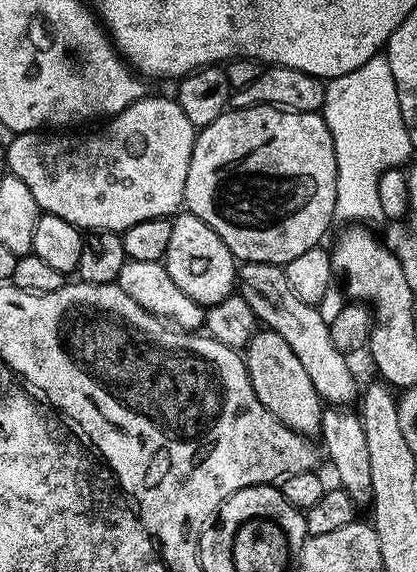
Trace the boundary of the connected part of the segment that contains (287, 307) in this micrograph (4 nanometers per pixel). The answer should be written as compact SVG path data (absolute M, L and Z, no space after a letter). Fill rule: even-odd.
M248 262L237 271L236 278L242 298L248 300L248 308L252 308L255 319L265 329L274 330L288 340L288 348L292 348L292 352L296 352L296 360L304 364L304 372L308 372L312 388L316 388L323 403L349 407L350 401L359 397L360 385L346 363L347 355L332 344L330 323L320 316L317 306L304 304L304 300L292 292L285 269L272 262Z

